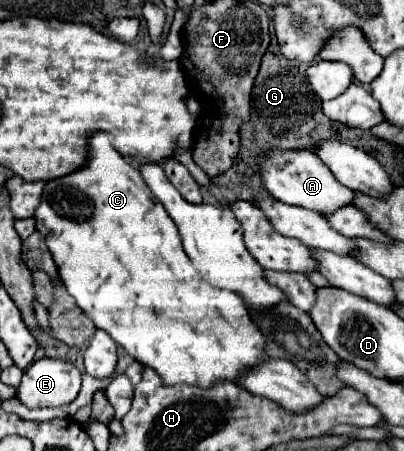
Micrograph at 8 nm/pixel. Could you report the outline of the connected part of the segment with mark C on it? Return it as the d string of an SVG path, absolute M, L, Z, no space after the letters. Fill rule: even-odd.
M90 132L88 134L88 158L84 162L84 166L80 166L78 170L56 178L56 180L48 180L40 206L34 212L34 220L36 220L36 230L42 234L42 238L46 240L46 246L58 266L58 274L62 284L66 286L68 294L74 296L76 304L82 308L82 312L96 324L96 328L102 328L110 334L110 338L120 344L132 358L136 358L138 362L154 368L162 382L166 386L172 384L198 384L198 386L210 386L218 380L232 380L236 382L238 374L242 370L246 370L248 366L254 366L254 362L260 362L262 358L268 358L262 348L266 338L260 334L260 330L252 324L250 314L242 302L242 298L230 290L222 290L216 286L210 286L208 282L204 282L198 272L194 270L194 266L190 264L190 258L186 256L180 236L178 236L178 228L176 224L170 220L168 212L162 208L162 204L154 198L154 194L150 192L150 188L146 186L146 182L142 180L142 176L138 174L138 168L134 168L134 164L130 164L118 150L112 148L110 144L110 136L106 132Z

